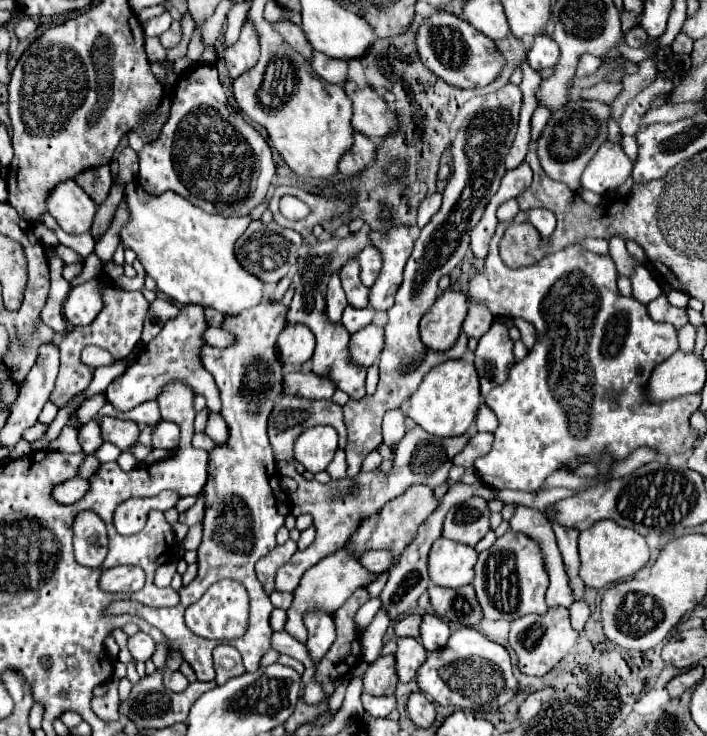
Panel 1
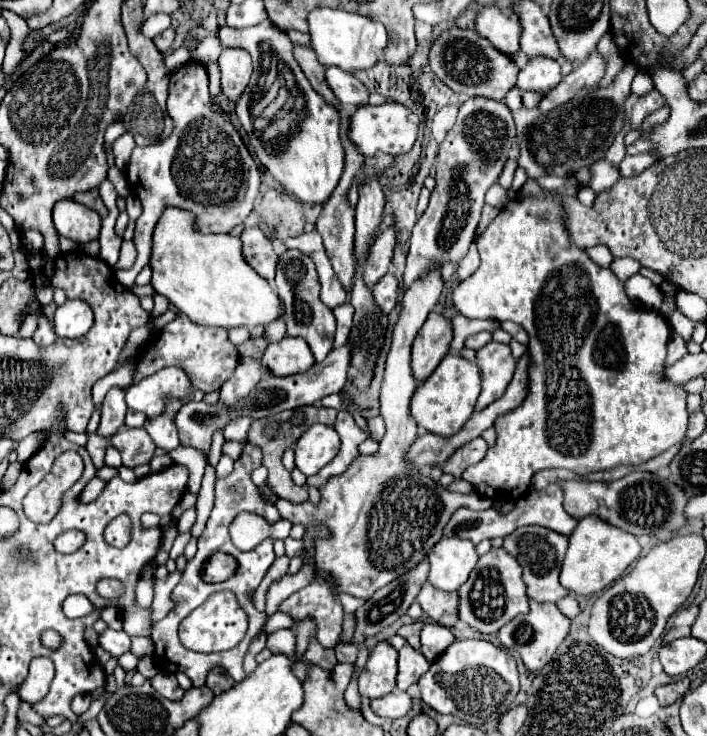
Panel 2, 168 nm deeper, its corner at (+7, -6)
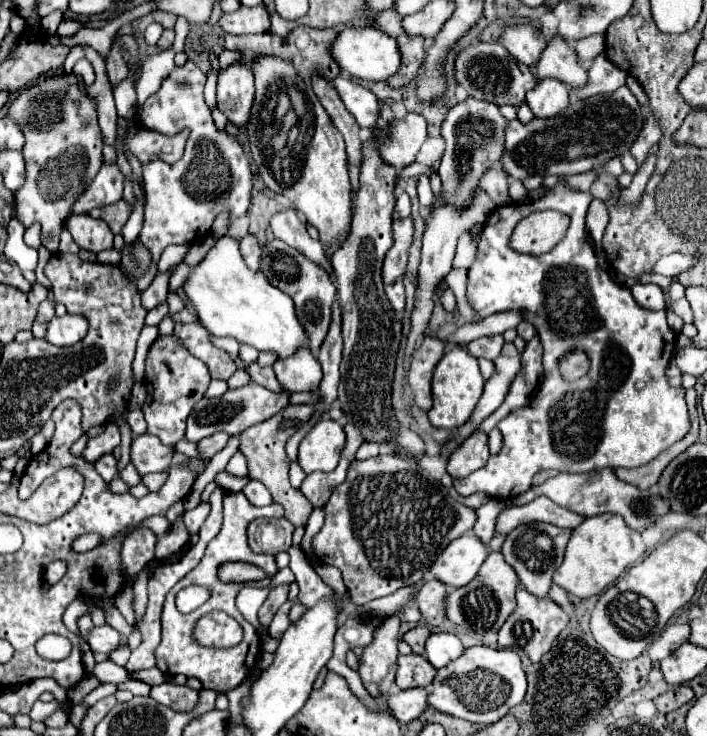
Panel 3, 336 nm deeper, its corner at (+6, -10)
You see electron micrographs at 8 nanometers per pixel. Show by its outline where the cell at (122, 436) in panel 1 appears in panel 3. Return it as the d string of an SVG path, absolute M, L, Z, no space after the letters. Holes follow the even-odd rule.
M142 434L132 440L132 464L144 476L150 472L168 472L174 458L174 446L164 446L158 436Z

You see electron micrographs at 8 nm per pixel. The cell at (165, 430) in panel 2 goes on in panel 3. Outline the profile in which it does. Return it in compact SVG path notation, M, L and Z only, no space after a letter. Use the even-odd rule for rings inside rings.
M174 334L158 336L146 356L144 386L148 390L148 398L142 406L142 412L148 422L148 434L158 436L164 444L180 442L184 438L186 418L194 404L204 396L210 380L212 378L206 364L194 358Z

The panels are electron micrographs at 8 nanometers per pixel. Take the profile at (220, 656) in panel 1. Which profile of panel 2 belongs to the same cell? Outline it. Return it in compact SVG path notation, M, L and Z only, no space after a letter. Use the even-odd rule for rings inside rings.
M211 668L209 676L207 676L207 686L215 694L221 694L221 692L229 690L229 686L233 686L233 684L235 684L235 680L223 668Z

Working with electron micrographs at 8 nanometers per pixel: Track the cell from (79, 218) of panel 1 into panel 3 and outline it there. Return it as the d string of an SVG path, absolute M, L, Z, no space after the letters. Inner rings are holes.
M76 214L66 220L66 226L68 226L74 242L84 250L98 254L102 250L112 248L114 234L106 226L106 222L100 218L92 218L88 214Z

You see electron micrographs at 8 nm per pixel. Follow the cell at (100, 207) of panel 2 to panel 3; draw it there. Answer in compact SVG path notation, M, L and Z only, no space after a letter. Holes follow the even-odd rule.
M120 200L120 202L110 204L110 206L94 208L90 214L92 214L94 218L102 218L102 220L110 226L110 230L112 230L114 234L118 234L118 232L122 230L122 226L126 224L126 220L128 220L130 212L132 212L130 204L128 204L126 200Z

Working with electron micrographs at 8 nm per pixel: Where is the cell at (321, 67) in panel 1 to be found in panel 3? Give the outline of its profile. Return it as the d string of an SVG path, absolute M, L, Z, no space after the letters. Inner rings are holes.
M338 76L332 84L334 84L340 100L348 108L348 112L356 118L356 122L362 128L374 130L378 124L378 118L380 118L380 108L378 108L376 96L370 90L366 90L364 86L352 82L348 76Z

